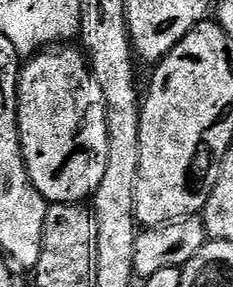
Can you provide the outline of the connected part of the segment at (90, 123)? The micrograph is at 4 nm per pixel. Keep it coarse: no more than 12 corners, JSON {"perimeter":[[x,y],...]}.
{"perimeter":[[75,45],[21,65],[16,127],[49,203],[91,199],[106,104]]}

